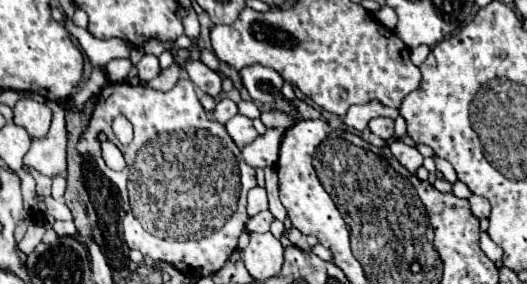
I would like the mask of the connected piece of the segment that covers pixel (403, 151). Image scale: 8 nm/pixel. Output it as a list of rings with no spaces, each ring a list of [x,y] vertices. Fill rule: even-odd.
[[[395,140],[395,142],[389,146],[389,150],[391,150],[393,156],[395,156],[409,172],[413,172],[413,174],[423,166],[423,156],[421,156],[413,146],[403,144],[401,140]]]

